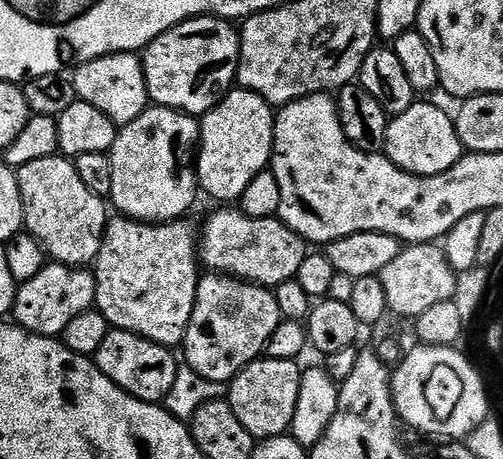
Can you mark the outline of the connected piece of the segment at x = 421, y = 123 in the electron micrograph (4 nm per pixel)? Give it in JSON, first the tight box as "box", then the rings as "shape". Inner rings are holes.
{"box":[385,102,465,176],"shape":[[[417,102],[405,110],[405,114],[390,117],[385,142],[385,155],[403,172],[414,176],[436,176],[449,170],[463,155],[465,149],[461,138],[457,138],[455,121],[450,111],[435,104]]]}

